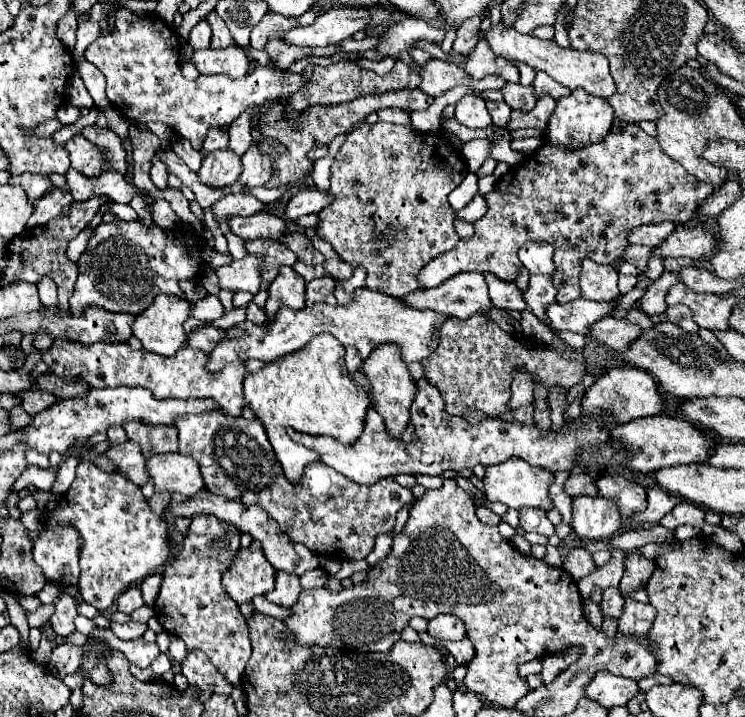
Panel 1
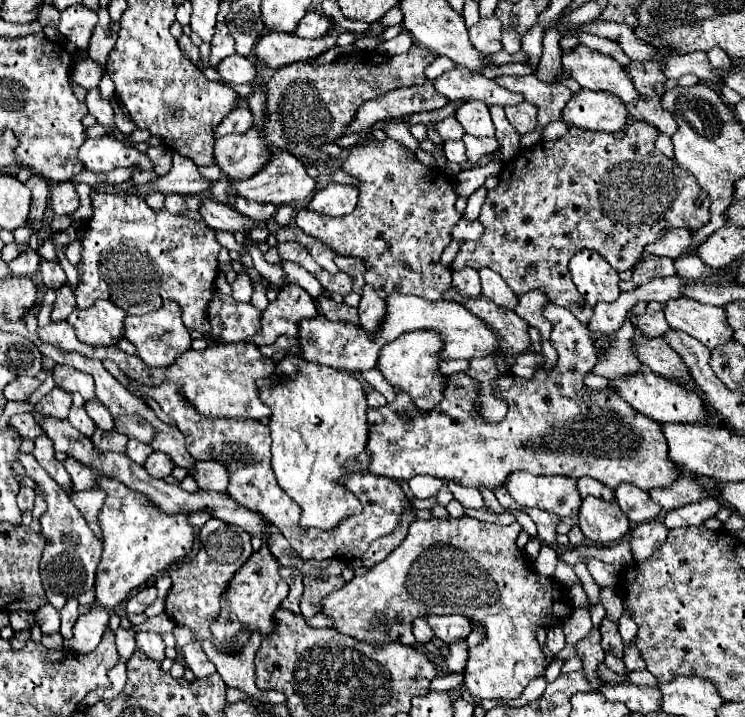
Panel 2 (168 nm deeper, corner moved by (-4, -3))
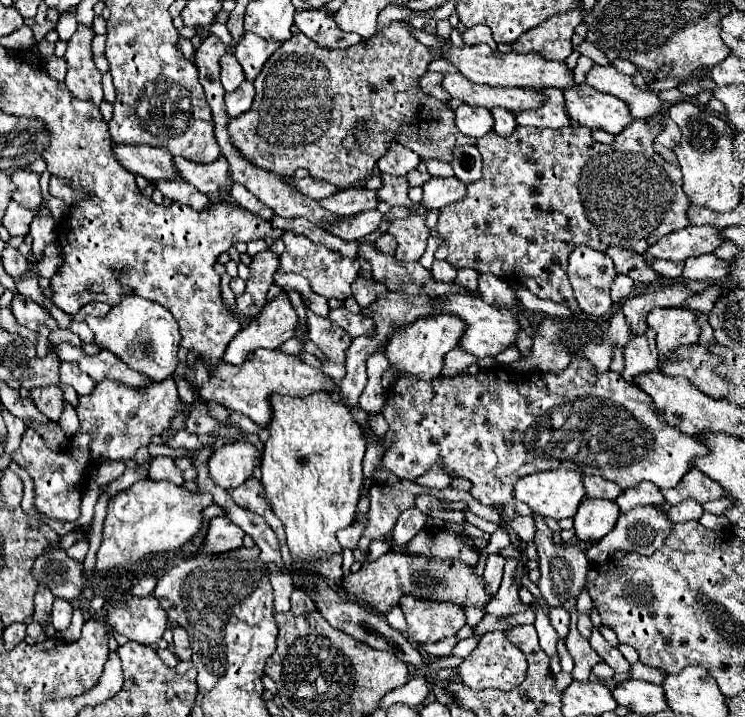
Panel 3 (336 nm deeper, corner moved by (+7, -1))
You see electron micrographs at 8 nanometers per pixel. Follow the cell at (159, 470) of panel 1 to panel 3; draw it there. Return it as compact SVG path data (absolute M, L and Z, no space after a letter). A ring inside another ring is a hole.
M250 442L226 444L206 462L210 480L220 488L236 488L252 476L258 456L258 450Z

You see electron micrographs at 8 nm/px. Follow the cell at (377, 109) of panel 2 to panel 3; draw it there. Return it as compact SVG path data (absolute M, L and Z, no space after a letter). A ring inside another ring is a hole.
M426 72L426 74L420 78L420 90L424 90L424 94L428 94L428 96L432 96L432 98L436 98L436 100L446 102L446 100L450 100L450 96L442 90L440 82L442 82L442 74Z

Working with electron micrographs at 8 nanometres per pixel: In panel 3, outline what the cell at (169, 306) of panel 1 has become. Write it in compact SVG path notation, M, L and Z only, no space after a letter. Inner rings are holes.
M126 296L104 318L88 318L88 326L94 332L98 346L114 352L132 370L148 376L154 382L162 382L174 374L178 366L176 352L180 344L180 330L178 322L164 306L140 296Z

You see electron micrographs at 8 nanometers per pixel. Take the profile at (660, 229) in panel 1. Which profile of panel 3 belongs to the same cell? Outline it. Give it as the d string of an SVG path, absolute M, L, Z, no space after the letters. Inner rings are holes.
M688 226L680 232L672 232L652 244L646 254L652 258L682 262L688 256L700 256L714 252L722 240L718 238L718 230L712 226Z

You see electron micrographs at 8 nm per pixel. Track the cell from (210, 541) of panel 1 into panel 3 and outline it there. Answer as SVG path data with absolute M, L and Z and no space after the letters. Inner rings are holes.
M226 516L212 518L208 524L204 544L196 554L224 554L228 550L236 550L242 546L242 538L244 532Z

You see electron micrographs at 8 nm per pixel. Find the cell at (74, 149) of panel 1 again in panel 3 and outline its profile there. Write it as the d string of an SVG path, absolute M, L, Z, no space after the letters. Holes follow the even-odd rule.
M112 146L116 160L132 174L140 174L146 180L178 178L170 152L152 146Z

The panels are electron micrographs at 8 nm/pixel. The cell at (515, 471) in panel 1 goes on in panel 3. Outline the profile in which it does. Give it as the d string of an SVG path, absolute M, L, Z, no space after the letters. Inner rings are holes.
M552 470L552 472L538 472L538 474L528 474L520 478L514 486L514 498L528 504L532 512L542 514L544 518L570 518L576 514L580 500L584 498L584 486L582 486L582 474L576 474L572 470Z

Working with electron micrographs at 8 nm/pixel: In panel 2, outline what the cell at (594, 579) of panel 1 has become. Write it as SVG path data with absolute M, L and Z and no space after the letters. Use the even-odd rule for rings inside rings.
M601 588L601 604L607 610L607 616L611 622L619 624L619 618L623 614L623 600L615 588Z

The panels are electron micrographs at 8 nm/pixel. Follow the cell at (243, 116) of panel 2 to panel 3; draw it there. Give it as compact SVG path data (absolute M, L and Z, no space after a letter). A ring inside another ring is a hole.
M244 82L238 90L234 90L232 94L224 94L224 104L228 108L228 118L238 118L244 112L250 110L252 106L252 98L254 98L254 86L252 82Z

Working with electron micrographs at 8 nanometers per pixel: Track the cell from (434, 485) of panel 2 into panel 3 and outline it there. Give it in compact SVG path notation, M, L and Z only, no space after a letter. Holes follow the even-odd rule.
M430 468L430 472L418 476L414 482L426 488L444 488L450 484L450 476L442 468Z

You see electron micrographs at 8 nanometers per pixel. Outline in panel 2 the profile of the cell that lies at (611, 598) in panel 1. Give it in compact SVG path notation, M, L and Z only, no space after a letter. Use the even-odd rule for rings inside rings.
M603 620L603 626L599 628L601 632L601 646L605 648L605 652L611 652L613 656L617 658L623 658L623 642L621 642L621 636L619 636L619 628L617 624L613 624L611 620Z

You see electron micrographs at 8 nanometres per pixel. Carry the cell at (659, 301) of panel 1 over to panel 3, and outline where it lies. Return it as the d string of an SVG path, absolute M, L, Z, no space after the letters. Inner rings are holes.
M646 326L644 334L632 334L624 346L624 370L622 378L632 382L636 374L652 372L658 368L658 350L652 328Z

